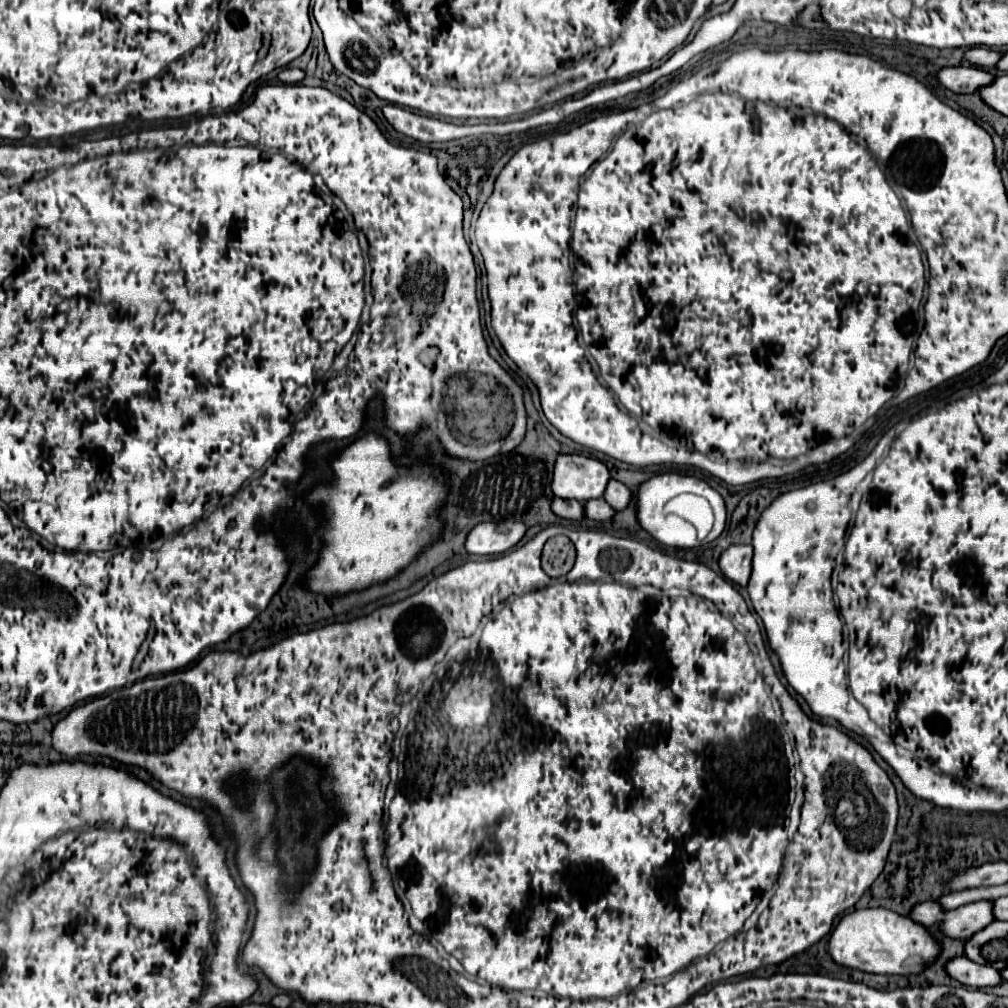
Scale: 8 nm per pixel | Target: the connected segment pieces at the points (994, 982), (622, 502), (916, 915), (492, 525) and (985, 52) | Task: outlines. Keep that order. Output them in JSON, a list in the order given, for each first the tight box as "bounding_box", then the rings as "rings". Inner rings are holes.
[{"bounding_box":[946,956,1002,988],"rings":[[[966,956],[954,958],[948,962],[946,966],[948,974],[952,978],[956,978],[960,984],[964,986],[972,986],[972,988],[986,988],[986,986],[998,986],[1002,984],[1002,976],[998,970],[994,970],[992,966],[982,966],[982,964],[974,964],[970,962]]]},{"bounding_box":[604,480,632,510],"rings":[[[610,480],[608,482],[608,488],[606,488],[606,494],[604,494],[604,500],[614,508],[614,510],[624,510],[628,508],[630,500],[632,500],[632,490],[626,488],[622,482],[618,480]]]},{"bounding_box":[910,902,944,926],"rings":[[[924,902],[924,904],[914,906],[914,910],[910,912],[910,916],[916,922],[924,924],[924,926],[934,926],[934,924],[938,924],[942,920],[944,910],[942,910],[942,906],[938,902]]]},{"bounding_box":[466,522,526,554],"rings":[[[484,522],[474,526],[468,534],[466,550],[470,554],[504,554],[512,546],[516,546],[526,534],[526,526],[522,522]]]},{"bounding_box":[966,48,1002,66],"rings":[[[990,48],[966,50],[966,60],[974,66],[996,66],[998,58],[1002,58],[1002,52],[998,50],[990,50]]]}]

